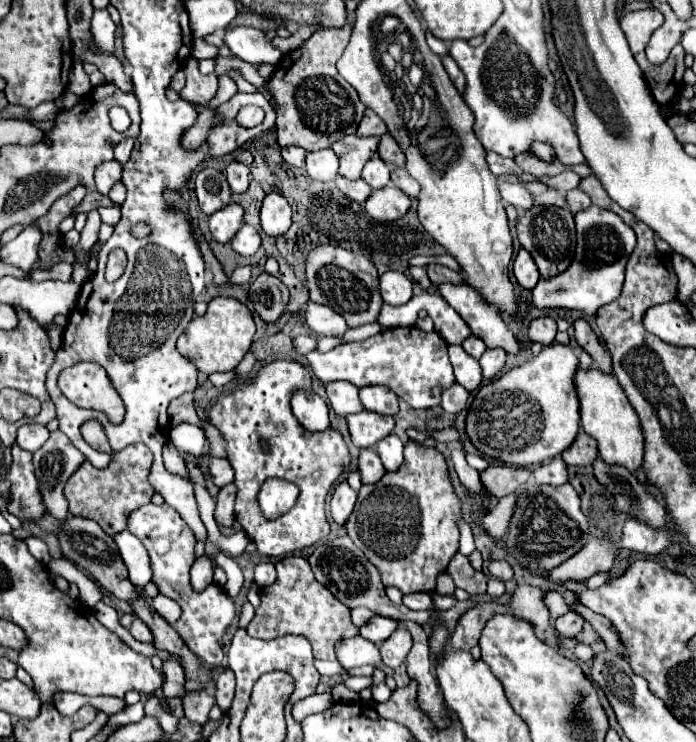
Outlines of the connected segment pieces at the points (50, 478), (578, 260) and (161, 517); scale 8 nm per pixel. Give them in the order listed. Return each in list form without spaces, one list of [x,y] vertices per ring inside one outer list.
[[[55,430],[49,440],[33,454],[35,478],[39,480],[39,492],[47,510],[63,522],[67,518],[67,500],[63,496],[63,488],[67,480],[73,476],[75,468],[83,464],[85,456],[69,442],[69,438]]]
[[[591,206],[575,214],[577,250],[571,266],[555,278],[541,278],[533,288],[533,304],[537,310],[569,308],[585,314],[595,314],[601,306],[613,302],[623,286],[627,256],[635,248],[635,232],[615,212]]]
[[[145,504],[137,508],[129,516],[129,526],[127,526],[147,548],[149,558],[151,558],[151,570],[153,570],[153,584],[157,586],[159,594],[169,596],[175,600],[183,614],[175,622],[175,630],[183,638],[183,642],[189,646],[193,654],[197,654],[203,662],[209,666],[221,666],[223,664],[223,636],[231,622],[237,618],[237,608],[231,596],[223,592],[221,586],[209,584],[203,592],[195,592],[189,584],[189,568],[195,562],[195,534],[191,528],[187,528],[187,522],[179,516],[175,508],[169,504]]]

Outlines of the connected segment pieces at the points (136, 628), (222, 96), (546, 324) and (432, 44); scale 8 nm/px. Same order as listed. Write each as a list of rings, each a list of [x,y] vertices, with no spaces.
[[[135,618],[133,620],[133,624],[131,624],[131,628],[129,628],[129,632],[133,634],[133,638],[135,640],[139,640],[139,642],[153,642],[153,634],[151,634],[151,630],[139,620],[139,618]]]
[[[219,76],[219,90],[217,90],[215,98],[213,98],[209,104],[205,104],[205,106],[195,106],[195,108],[197,108],[197,112],[201,112],[201,110],[207,108],[207,106],[215,106],[215,108],[217,108],[217,106],[225,104],[235,92],[237,92],[235,82],[233,82],[231,78],[227,78],[227,76]]]
[[[541,316],[531,320],[529,324],[529,340],[539,342],[539,344],[551,344],[557,332],[557,324],[549,316]]]
[[[427,32],[427,44],[429,44],[429,48],[431,48],[435,54],[439,54],[439,56],[447,56],[447,54],[449,54],[449,46],[447,46],[445,42],[441,42],[439,38],[431,36],[431,32]]]

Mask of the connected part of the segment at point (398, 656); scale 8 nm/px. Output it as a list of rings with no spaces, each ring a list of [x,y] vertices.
[[[397,628],[383,644],[381,644],[381,660],[389,668],[397,668],[411,650],[411,634],[405,628]]]

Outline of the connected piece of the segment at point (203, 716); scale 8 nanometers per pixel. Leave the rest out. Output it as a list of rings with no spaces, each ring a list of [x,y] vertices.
[[[197,692],[195,696],[183,696],[185,718],[197,724],[205,724],[209,720],[209,710],[213,708],[215,698],[209,692]]]

